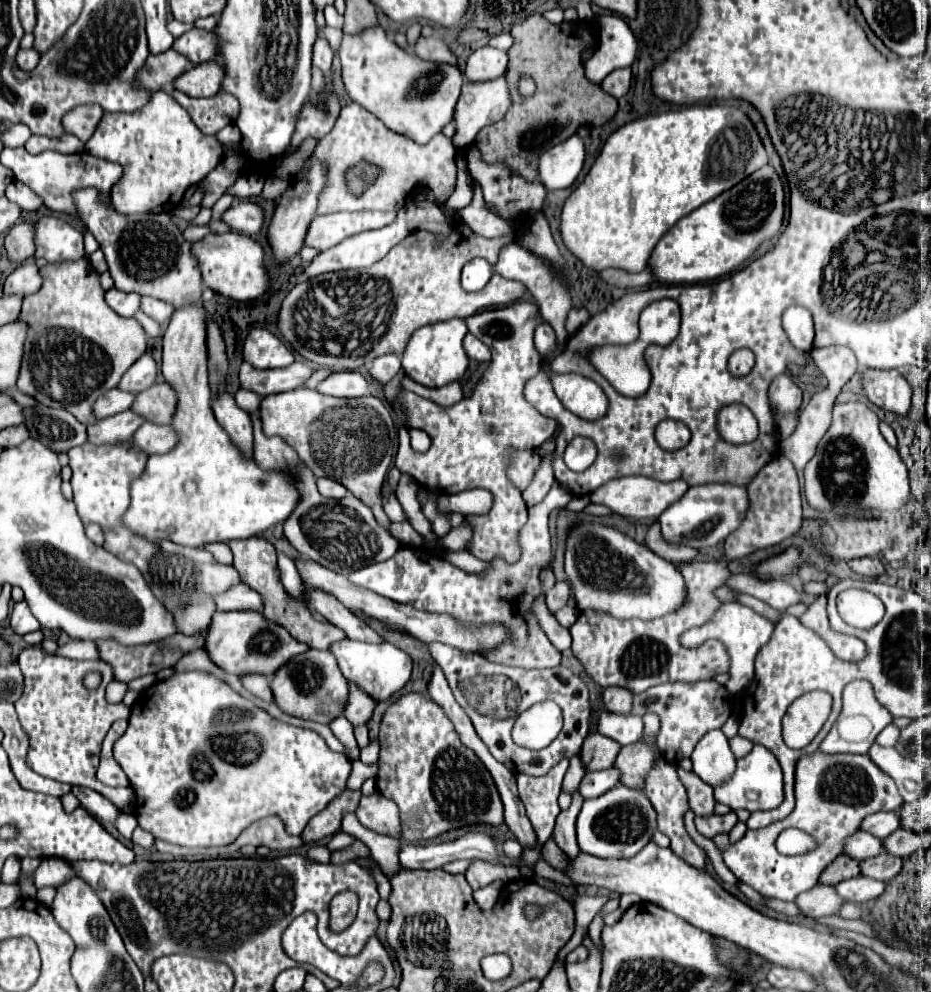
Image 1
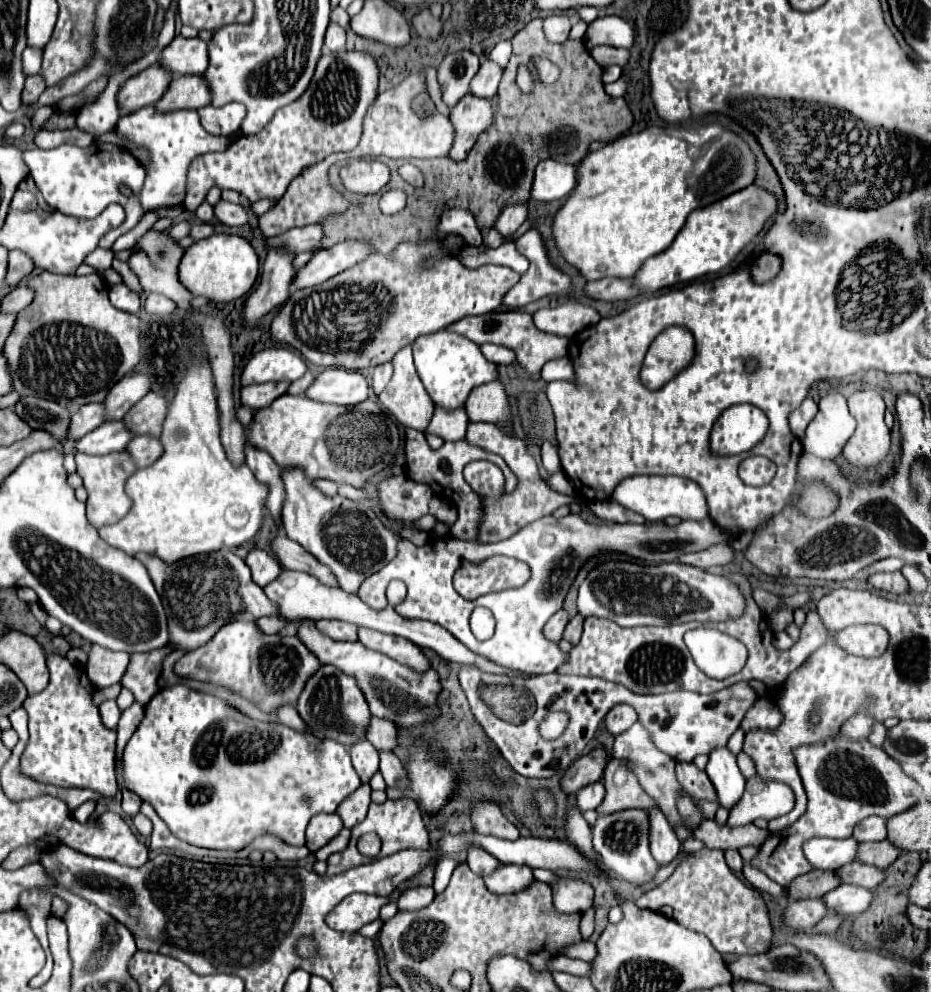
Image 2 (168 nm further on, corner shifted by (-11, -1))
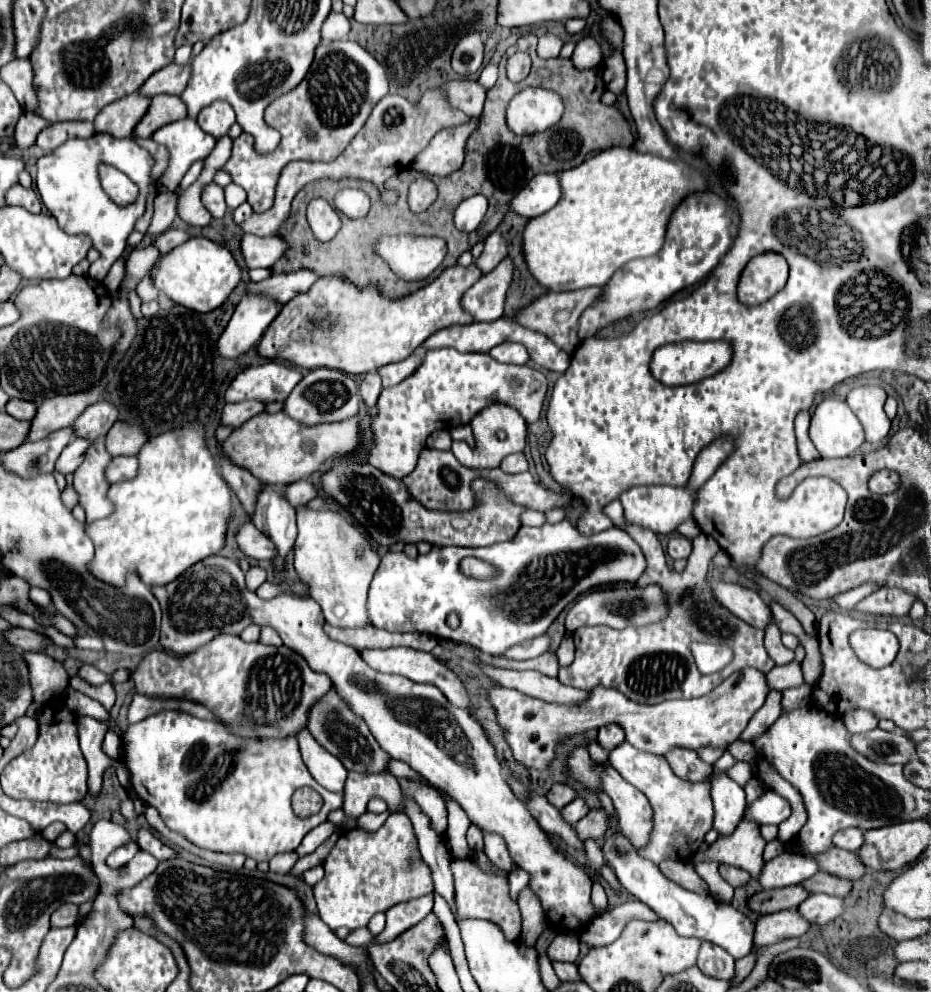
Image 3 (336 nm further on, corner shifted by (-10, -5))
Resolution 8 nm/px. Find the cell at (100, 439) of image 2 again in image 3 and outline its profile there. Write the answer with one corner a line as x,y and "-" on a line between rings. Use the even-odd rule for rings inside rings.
75,438
75,440
61,452
55,468
57,468
61,474
73,472
77,466
81,466
81,460
85,460
85,452
87,452
89,444
95,444
95,442
93,442
93,440

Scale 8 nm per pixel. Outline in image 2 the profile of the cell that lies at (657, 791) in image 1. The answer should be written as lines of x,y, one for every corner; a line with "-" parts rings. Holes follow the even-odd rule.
704,848
690,854
666,882
648,890
636,904
648,910
658,910
664,904
672,906
674,920
694,932
706,934
720,954
762,954
770,948
774,934
762,894
732,874
722,850

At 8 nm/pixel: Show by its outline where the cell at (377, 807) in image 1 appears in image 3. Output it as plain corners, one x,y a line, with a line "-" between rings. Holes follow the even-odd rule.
389,814
385,824
375,832
367,832
363,828
343,830
335,848
325,858
323,868
325,868
325,876
319,884
313,886
313,892
315,892
319,916
331,930
337,930
341,926
345,926
349,930
365,928
377,912
387,912
395,904
401,904
411,898
419,898
419,896
433,892
431,868
421,860
421,856
417,852
417,838
415,838
413,826
409,824
409,818
405,814

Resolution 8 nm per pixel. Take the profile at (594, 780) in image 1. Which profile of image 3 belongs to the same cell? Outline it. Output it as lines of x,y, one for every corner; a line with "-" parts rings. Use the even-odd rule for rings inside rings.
575,798
571,804
567,804
567,806
561,810
561,814
565,816
565,820
567,820
569,824
577,824
581,818
587,816
587,812
589,812
589,806
587,806
587,802
585,802
583,798

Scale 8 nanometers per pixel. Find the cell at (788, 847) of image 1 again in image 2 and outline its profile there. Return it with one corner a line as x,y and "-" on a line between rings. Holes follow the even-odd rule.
812,838
804,844
804,854
812,868
816,870
834,870
842,864
854,860
854,850
858,842
854,838
830,840
830,838

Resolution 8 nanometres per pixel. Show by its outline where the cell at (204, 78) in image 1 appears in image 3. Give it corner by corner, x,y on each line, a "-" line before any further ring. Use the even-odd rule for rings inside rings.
169,94
155,96
151,100
147,114
141,118
141,122
137,124
133,134
137,138
149,138
157,128
161,128
169,122
175,122
175,120
181,120
185,116
187,116
187,108
185,108
185,102
181,100
181,96
169,96

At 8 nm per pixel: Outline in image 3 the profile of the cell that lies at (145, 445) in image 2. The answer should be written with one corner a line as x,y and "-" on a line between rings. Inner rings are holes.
115,456
105,472
107,480
113,482
121,482
121,480
131,480
133,476
137,476
137,456

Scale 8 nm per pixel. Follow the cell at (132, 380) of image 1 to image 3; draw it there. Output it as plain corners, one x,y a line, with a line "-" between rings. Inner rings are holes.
101,400
97,404
91,404
75,420
75,432
77,436
89,438
89,440
105,438
105,434
117,420
119,420
119,408
107,400

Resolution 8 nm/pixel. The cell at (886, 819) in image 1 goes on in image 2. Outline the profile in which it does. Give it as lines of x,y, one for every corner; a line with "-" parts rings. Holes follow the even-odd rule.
870,816
854,826
852,838
858,842
878,842
886,840
886,820
878,816

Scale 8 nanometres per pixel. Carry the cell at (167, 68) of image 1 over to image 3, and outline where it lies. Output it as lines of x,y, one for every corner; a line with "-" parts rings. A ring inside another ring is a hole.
133,92
121,100
115,100
97,114
97,120
93,122
95,130
107,132
115,138
129,138
133,134
133,128
145,116
149,104
151,98
143,96
141,92

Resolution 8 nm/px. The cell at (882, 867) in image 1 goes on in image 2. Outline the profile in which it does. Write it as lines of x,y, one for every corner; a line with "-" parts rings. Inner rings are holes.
850,862
844,864
842,868
836,870
836,876
840,878
842,884
854,884
854,886
862,886
862,888
876,888
882,882
882,872
878,868
870,868
858,862

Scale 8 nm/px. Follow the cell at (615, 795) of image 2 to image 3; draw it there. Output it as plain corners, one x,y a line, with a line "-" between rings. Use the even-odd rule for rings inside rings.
593,808
583,820
579,820
575,826
577,834
581,840
587,840
587,838
595,838
595,840
601,840
605,836
605,832
609,830
609,822
611,822
611,816
607,814
605,808

